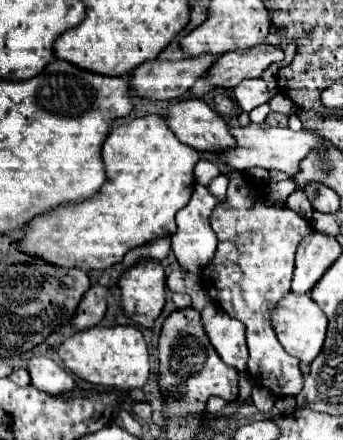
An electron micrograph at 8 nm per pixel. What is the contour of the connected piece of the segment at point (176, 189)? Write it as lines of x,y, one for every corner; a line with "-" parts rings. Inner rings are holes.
146,114
142,118
130,120
128,124
112,128
102,146
102,160
108,176
108,182
102,186
102,190
90,200
58,206
56,210
50,210
48,214
40,214
40,218
34,218
26,228
26,236
20,240
20,248
28,250
28,254
40,254
46,262
52,262
56,266
106,270
122,262
128,250
156,238
172,236
176,232
174,216
192,198
196,184
194,166
200,160
200,152
192,146
182,144
168,128
164,116

